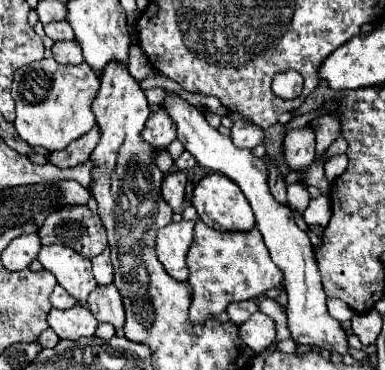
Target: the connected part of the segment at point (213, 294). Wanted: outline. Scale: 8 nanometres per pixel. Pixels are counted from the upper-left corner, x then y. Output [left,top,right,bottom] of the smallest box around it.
[186,220,284,324]

